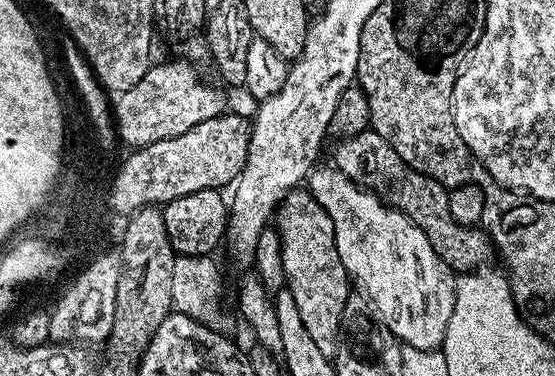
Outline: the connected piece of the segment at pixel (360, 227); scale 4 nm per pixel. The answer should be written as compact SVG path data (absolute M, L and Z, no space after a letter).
M313 169L306 179L307 189L326 208L334 224L334 240L338 244L338 256L346 268L349 279L372 301L384 329L388 330L404 346L419 350L434 350L443 347L446 324L454 312L456 278L452 267L447 266L434 252L430 240L400 210L395 210L371 190L352 182L341 170Z

